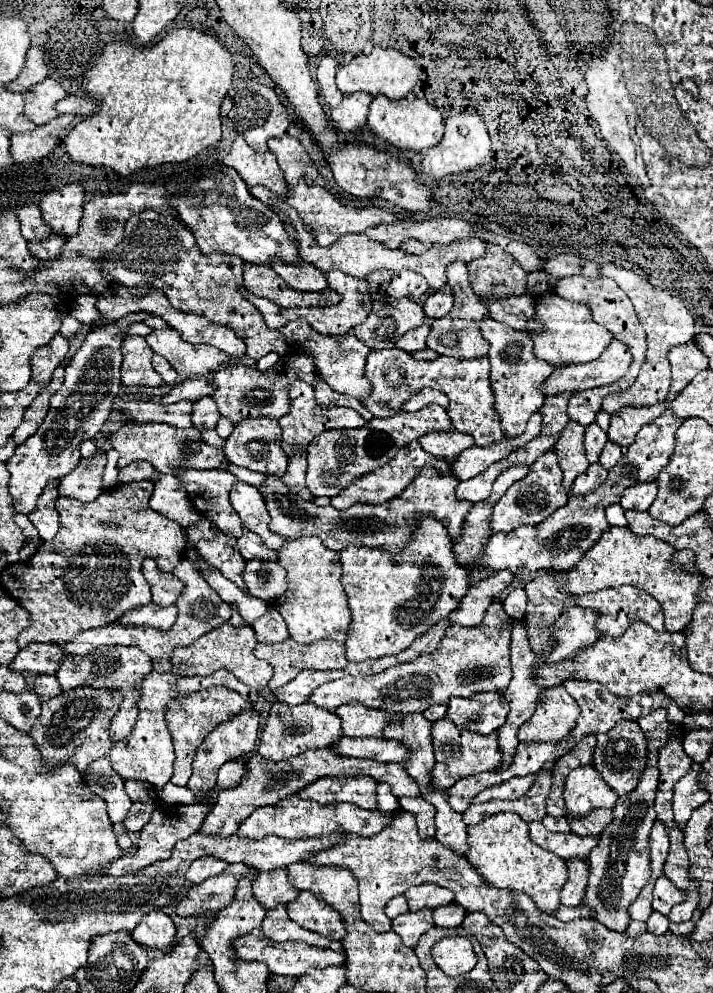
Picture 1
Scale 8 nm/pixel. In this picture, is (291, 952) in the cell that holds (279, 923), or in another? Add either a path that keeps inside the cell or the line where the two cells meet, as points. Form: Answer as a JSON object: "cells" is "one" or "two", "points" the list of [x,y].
{"cells":"two","points":[[261,928],[265,937],[275,943],[296,941],[315,947],[332,949],[344,954]]}

